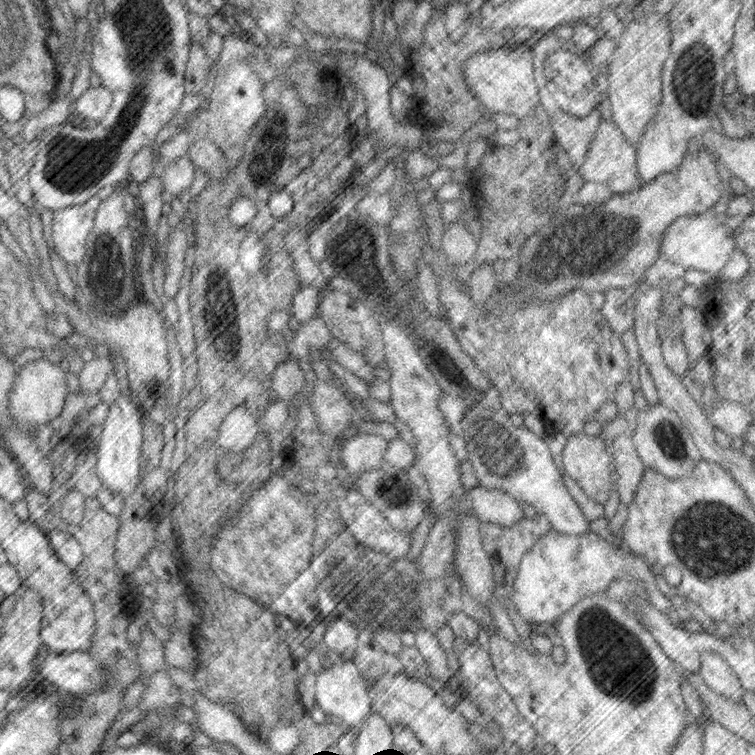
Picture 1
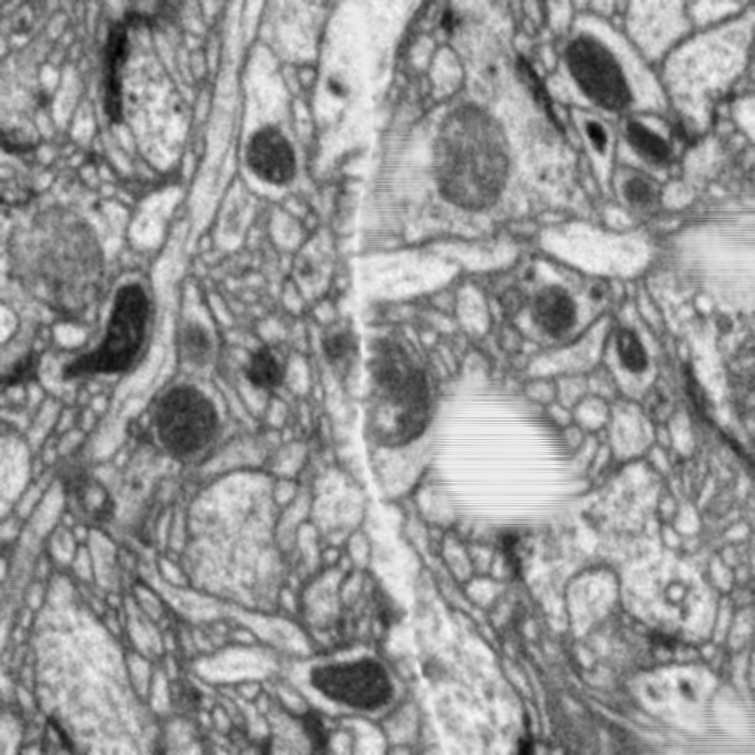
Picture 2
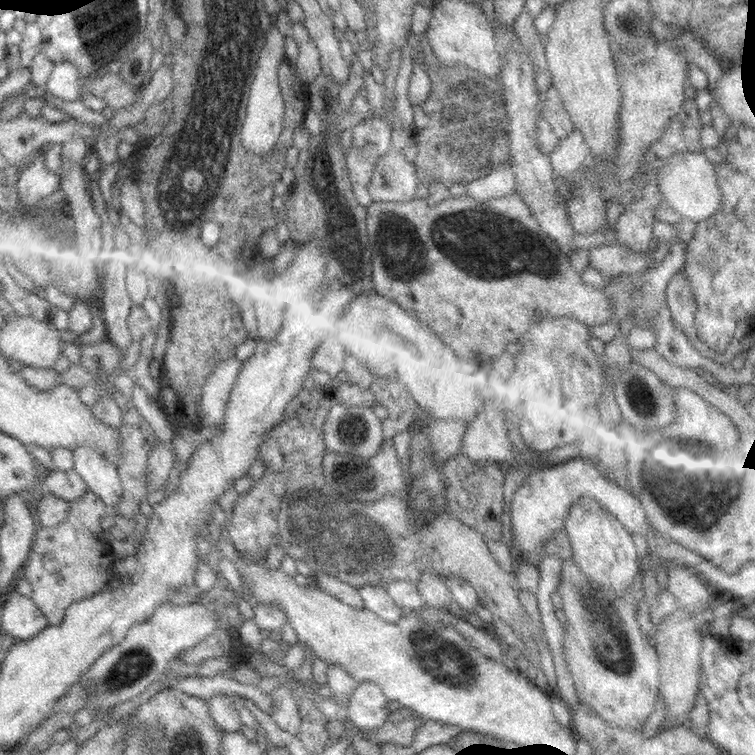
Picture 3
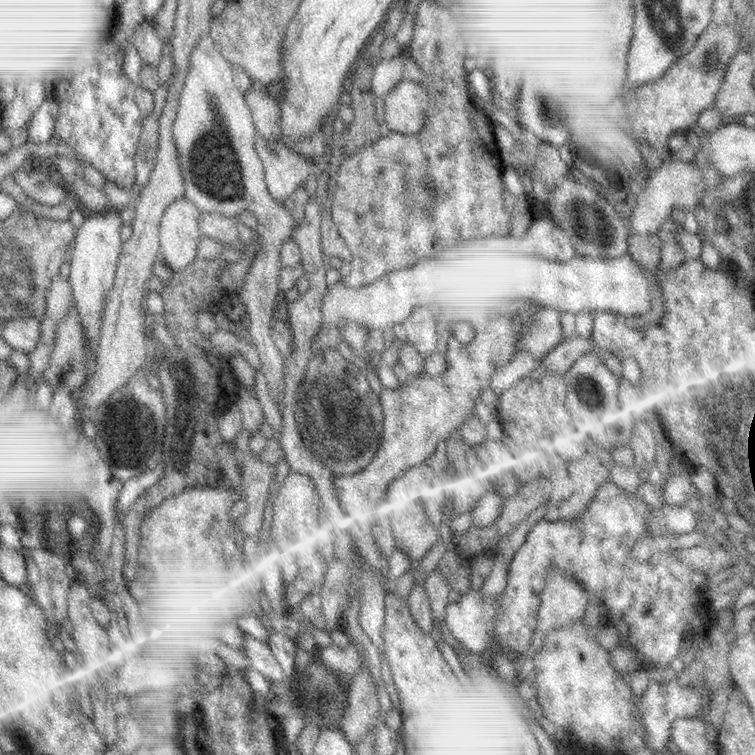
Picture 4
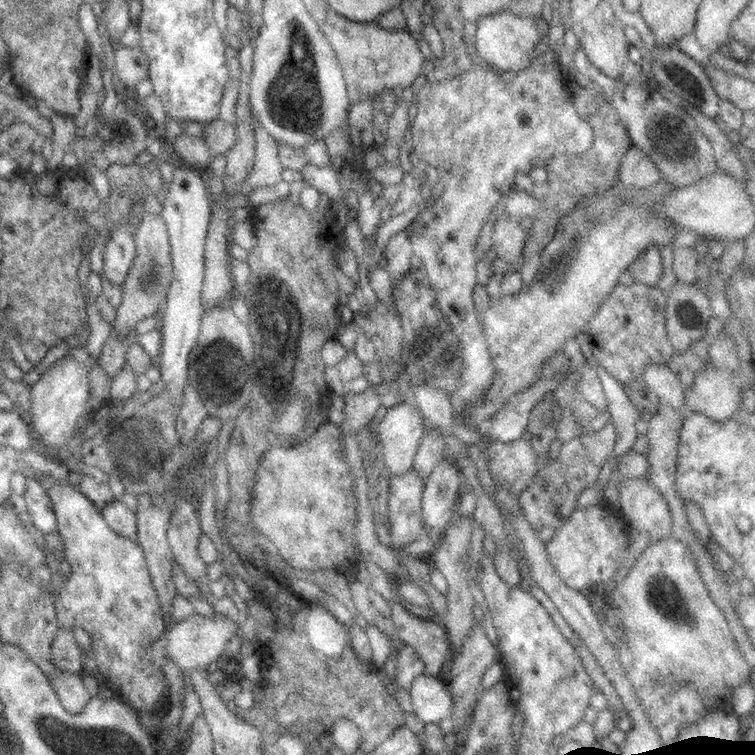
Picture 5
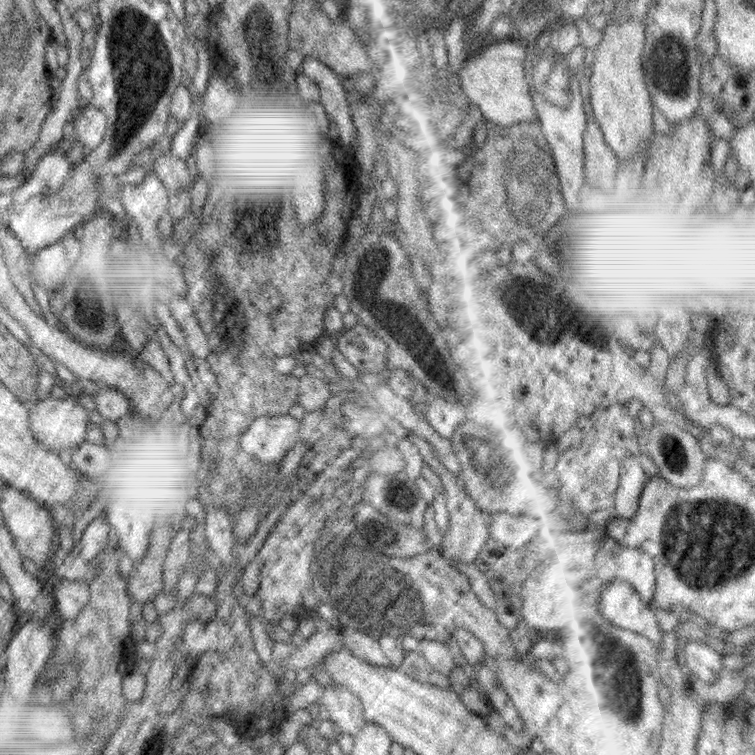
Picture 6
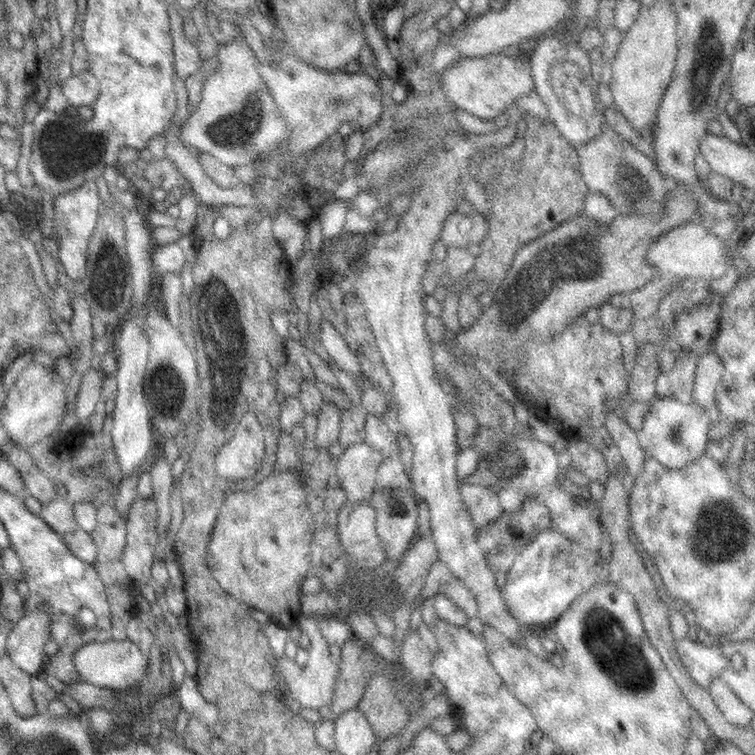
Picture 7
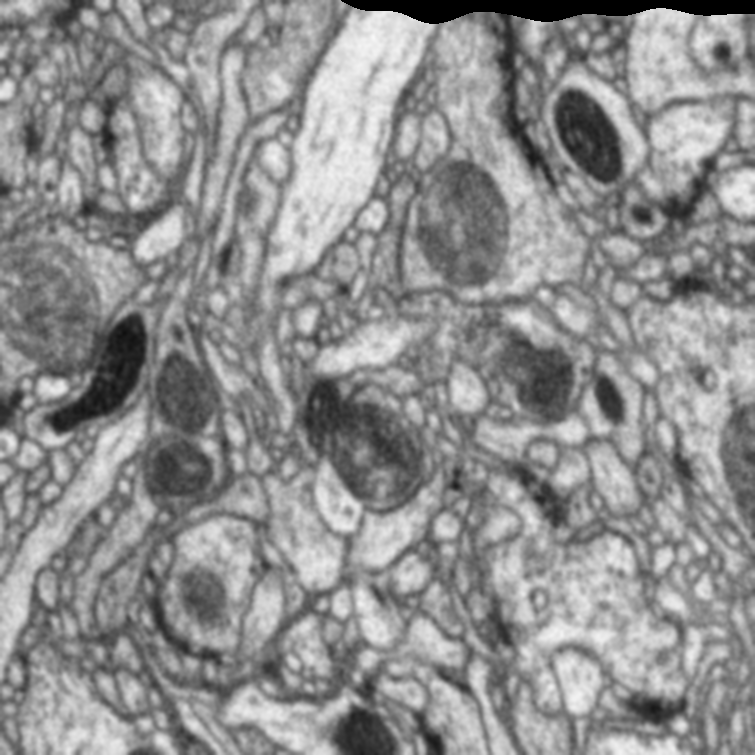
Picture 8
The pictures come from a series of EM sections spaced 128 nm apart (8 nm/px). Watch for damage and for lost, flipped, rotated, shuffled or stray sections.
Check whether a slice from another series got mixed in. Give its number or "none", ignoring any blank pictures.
none

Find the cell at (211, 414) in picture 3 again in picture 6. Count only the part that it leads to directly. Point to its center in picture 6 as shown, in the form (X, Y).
(268, 439)

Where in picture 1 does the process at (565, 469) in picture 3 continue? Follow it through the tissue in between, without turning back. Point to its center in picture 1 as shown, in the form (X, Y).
(556, 571)

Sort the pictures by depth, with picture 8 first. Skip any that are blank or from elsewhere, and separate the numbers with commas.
8, 2, 4, 5, 7, 1, 6, 3

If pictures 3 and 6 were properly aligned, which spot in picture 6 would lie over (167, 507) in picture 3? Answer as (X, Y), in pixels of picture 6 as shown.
(197, 565)

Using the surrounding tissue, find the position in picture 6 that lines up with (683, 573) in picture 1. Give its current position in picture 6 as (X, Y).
(676, 573)

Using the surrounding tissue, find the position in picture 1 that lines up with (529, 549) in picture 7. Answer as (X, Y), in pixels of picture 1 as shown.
(531, 553)

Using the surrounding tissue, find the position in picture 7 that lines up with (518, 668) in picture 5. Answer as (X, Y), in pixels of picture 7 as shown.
(452, 697)

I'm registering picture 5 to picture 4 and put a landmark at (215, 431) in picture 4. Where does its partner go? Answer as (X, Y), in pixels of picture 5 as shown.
(313, 370)

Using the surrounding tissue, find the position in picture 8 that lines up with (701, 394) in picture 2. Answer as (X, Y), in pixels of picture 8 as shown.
(689, 460)

